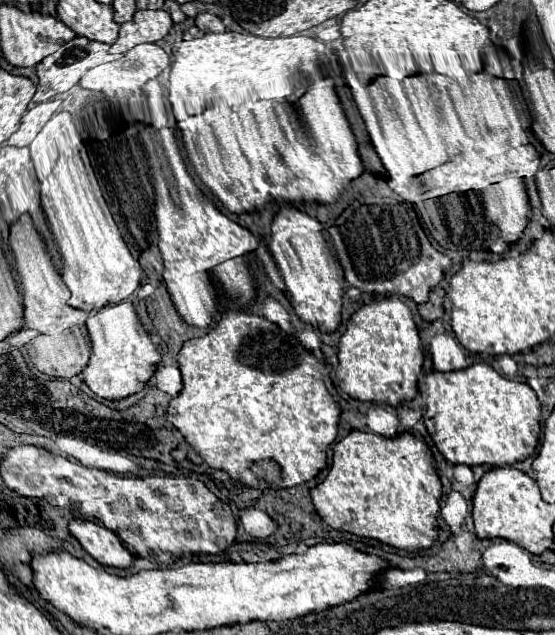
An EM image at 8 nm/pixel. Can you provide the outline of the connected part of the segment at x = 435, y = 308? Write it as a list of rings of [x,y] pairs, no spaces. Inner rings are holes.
[[[432,290],[429,295],[429,300],[425,302],[425,304],[419,306],[419,314],[421,314],[421,318],[427,320],[427,322],[441,319],[441,316],[445,313],[442,303],[443,297]]]

